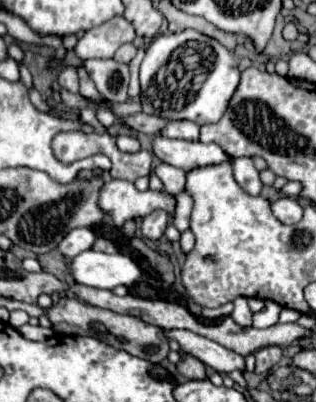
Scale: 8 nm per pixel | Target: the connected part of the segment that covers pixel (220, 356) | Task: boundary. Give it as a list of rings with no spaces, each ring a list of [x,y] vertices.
[[[171,329],[171,331],[165,331],[165,335],[169,339],[175,339],[181,345],[183,353],[197,357],[201,363],[209,365],[217,373],[231,373],[235,369],[245,373],[243,355],[235,355],[235,351],[231,351],[207,337],[201,337],[187,329]]]

